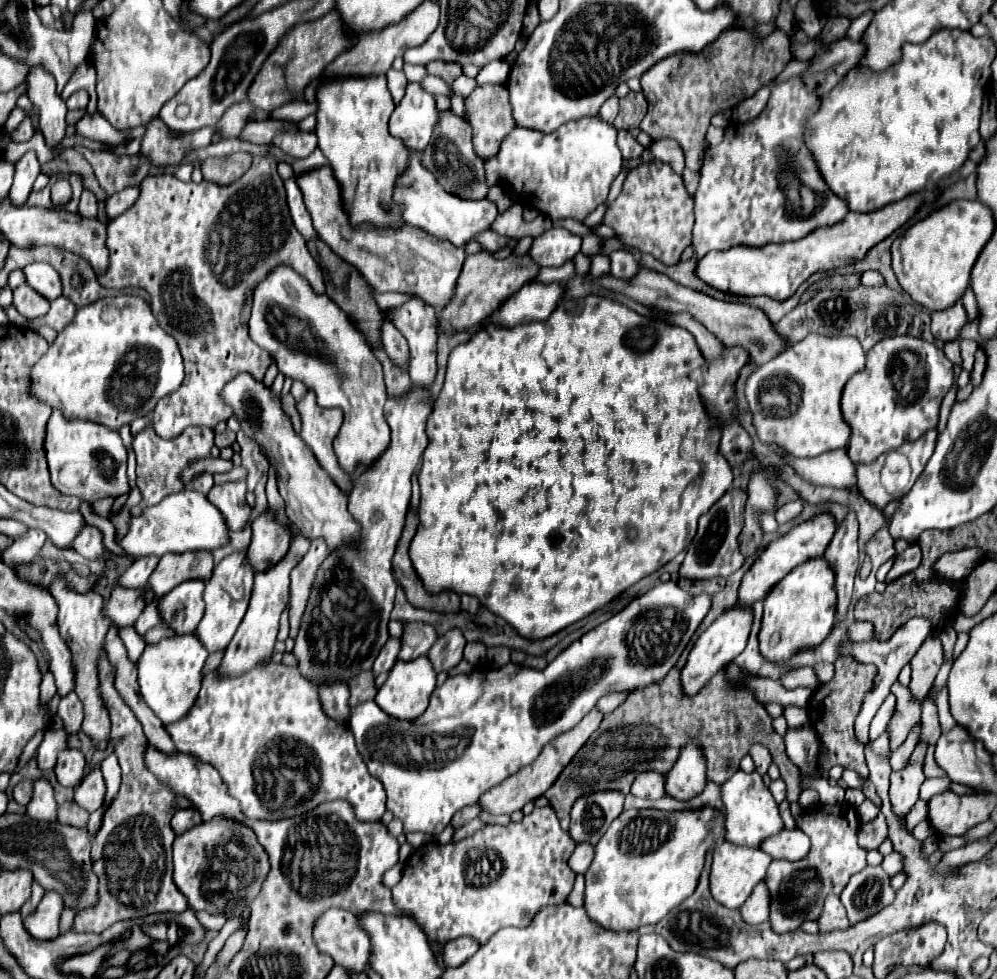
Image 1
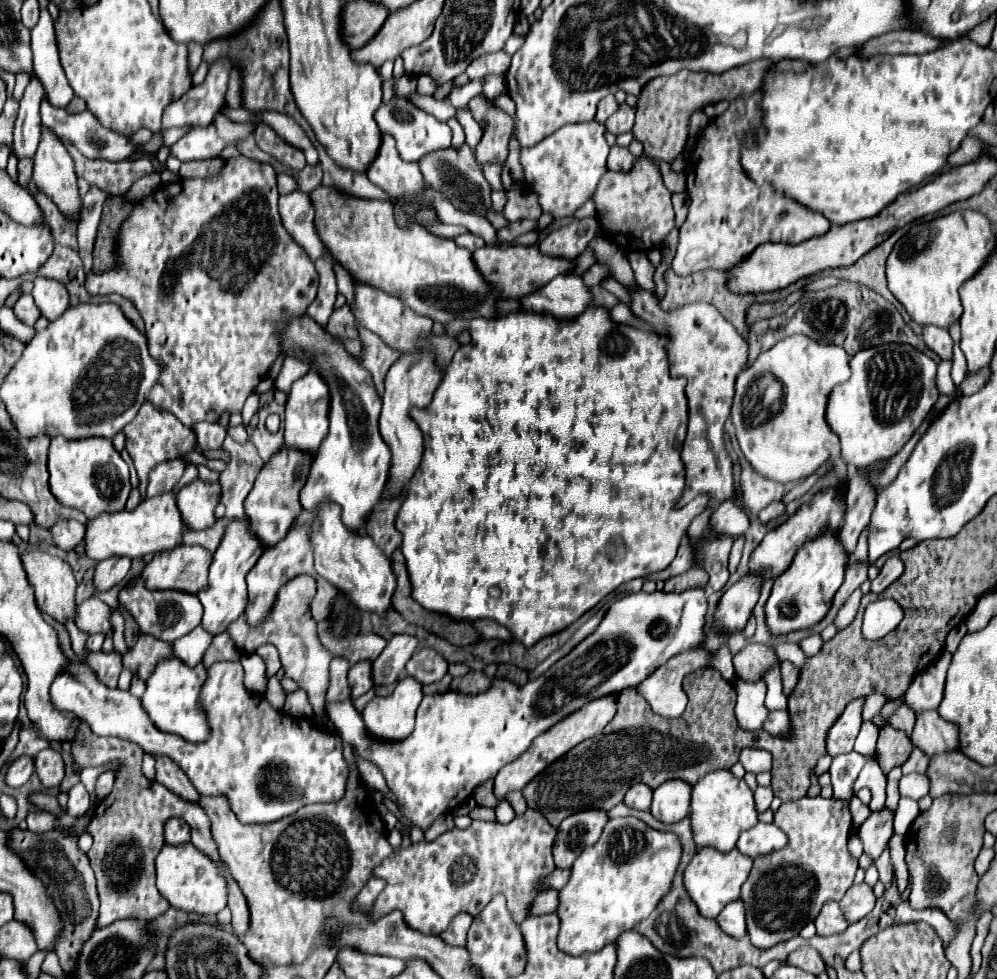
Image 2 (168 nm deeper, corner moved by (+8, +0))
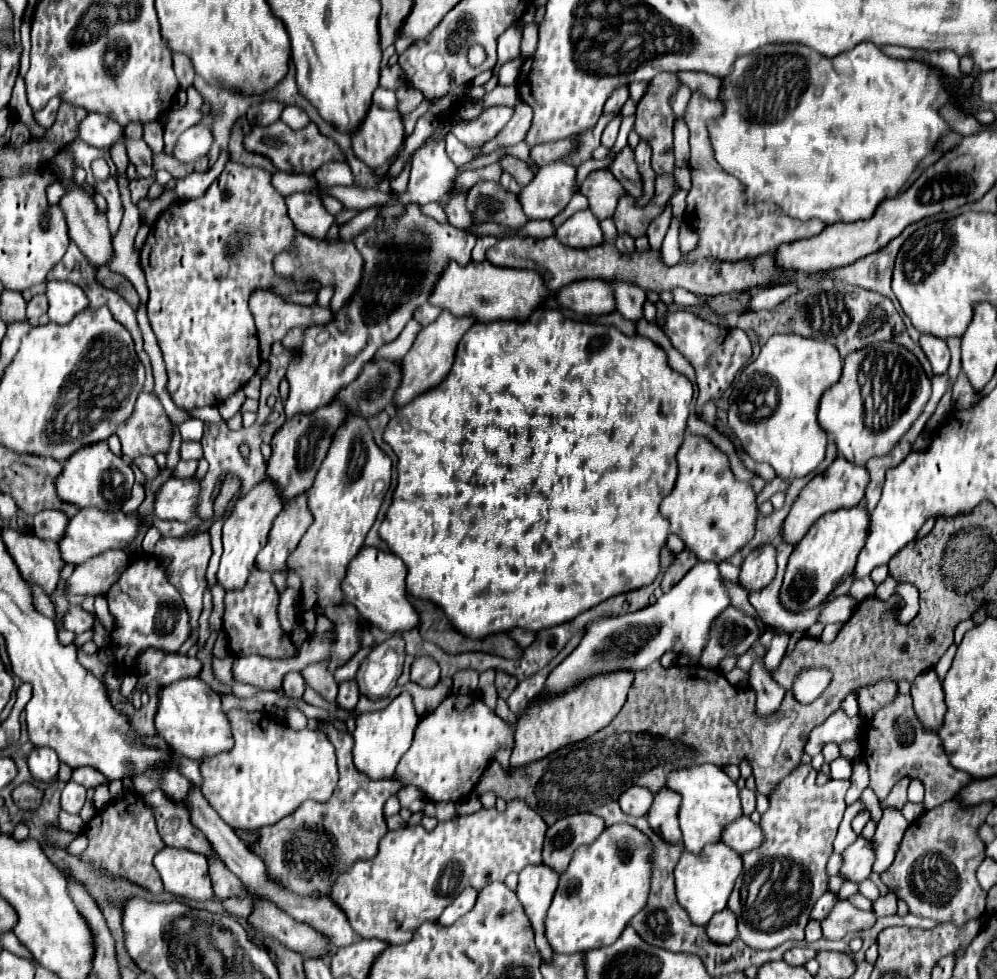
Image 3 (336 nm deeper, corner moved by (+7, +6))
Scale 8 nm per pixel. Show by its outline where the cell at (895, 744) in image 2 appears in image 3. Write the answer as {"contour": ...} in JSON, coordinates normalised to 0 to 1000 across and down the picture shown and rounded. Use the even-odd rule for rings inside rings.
{"contour":[[[901,709],[895,719],[887,721],[877,729],[869,746],[869,756],[865,756],[865,766],[873,787],[873,803],[877,805],[883,817],[887,817],[893,811],[899,797],[903,797],[909,791],[915,795],[923,795],[927,799],[929,827],[957,815],[967,803],[977,799],[973,791],[965,791],[951,778],[951,770],[947,770],[941,752],[925,746],[915,725],[913,709]]]}

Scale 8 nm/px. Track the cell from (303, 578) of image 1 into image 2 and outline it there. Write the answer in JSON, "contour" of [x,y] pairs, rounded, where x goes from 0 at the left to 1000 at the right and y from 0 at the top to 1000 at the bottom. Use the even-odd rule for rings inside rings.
{"contour":[[[302,586],[296,592],[288,594],[278,605],[272,627],[262,637],[250,639],[246,629],[240,629],[236,635],[228,639],[228,646],[232,648],[236,660],[244,668],[252,668],[264,658],[274,658],[280,664],[280,674],[286,691],[296,695],[310,709],[310,717],[314,721],[316,731],[326,731],[324,721],[326,721],[326,707],[330,699],[330,676],[334,670],[322,660],[318,652],[318,637],[310,625],[310,615],[314,613],[314,609],[316,609],[316,590],[310,586]]]}

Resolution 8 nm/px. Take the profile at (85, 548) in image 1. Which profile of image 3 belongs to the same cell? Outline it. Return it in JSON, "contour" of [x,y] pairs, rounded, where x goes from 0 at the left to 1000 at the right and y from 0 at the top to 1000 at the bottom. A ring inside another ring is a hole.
{"contour":[[[44,521],[38,527],[34,527],[34,545],[44,552],[60,554],[64,547],[64,539],[68,539],[68,525],[64,521]]]}

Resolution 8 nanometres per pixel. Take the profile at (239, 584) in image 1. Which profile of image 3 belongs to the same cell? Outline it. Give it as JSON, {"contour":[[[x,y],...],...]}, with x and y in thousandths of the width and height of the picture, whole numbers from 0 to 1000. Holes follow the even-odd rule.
{"contour":[[[265,488],[257,498],[253,498],[247,507],[243,507],[237,513],[231,529],[225,533],[225,539],[223,539],[225,566],[223,566],[223,572],[221,572],[219,586],[217,586],[217,590],[219,590],[217,597],[223,599],[227,605],[243,601],[247,597],[249,586],[253,584],[253,578],[255,578],[255,570],[263,562],[263,558],[267,556],[271,537],[273,537],[275,529],[281,525],[283,519],[285,517],[281,513],[279,498],[271,488]]]}

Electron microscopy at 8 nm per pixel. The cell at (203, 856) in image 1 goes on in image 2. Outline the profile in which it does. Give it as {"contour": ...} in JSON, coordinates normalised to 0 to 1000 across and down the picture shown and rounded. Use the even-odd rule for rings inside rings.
{"contour":[[[165,862],[155,878],[157,887],[157,907],[170,919],[172,925],[198,932],[198,934],[218,934],[228,925],[228,901],[220,893],[220,887],[194,862],[170,864]]]}

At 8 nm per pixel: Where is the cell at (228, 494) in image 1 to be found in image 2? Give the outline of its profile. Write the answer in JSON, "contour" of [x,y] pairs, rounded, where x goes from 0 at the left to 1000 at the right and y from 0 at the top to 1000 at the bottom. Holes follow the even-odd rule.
{"contour":[[[196,488],[176,505],[176,515],[190,541],[206,541],[216,535],[214,521],[220,515],[220,494]]]}

